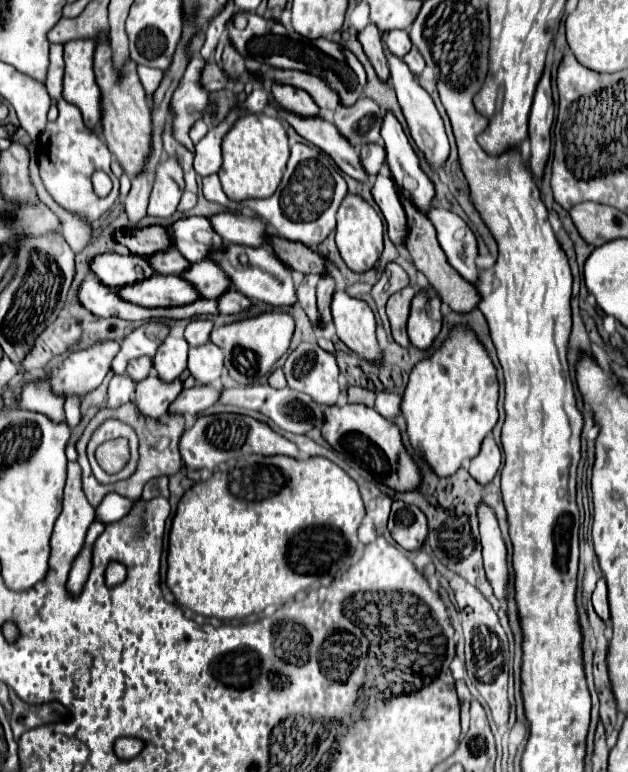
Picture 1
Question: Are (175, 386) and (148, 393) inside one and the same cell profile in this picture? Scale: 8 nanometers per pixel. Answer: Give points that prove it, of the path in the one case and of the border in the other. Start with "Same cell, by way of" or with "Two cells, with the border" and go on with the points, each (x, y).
Same cell, by way of (161, 395)

